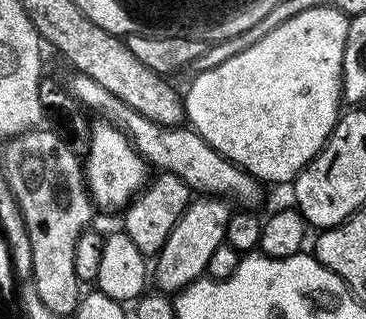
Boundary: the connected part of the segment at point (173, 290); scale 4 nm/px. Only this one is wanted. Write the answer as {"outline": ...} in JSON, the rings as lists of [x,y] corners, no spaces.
{"outline":[[[202,194],[191,199],[184,214],[180,214],[180,222],[172,226],[172,234],[168,234],[168,242],[164,242],[164,246],[158,251],[152,264],[153,283],[155,280],[159,284],[155,285],[163,293],[177,294],[189,284],[193,284],[195,280],[206,276],[208,258],[212,258],[216,246],[226,242],[226,230],[231,211],[231,205],[217,196]]]}

